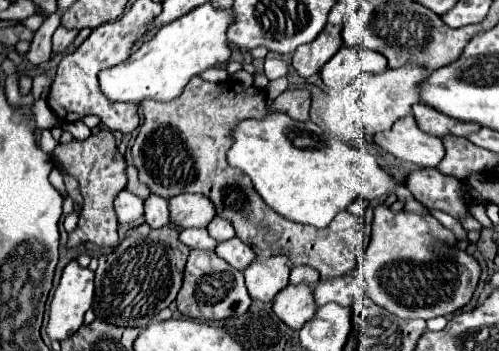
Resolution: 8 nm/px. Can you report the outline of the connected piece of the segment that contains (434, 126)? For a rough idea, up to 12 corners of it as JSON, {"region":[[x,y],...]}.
{"region":[[418,102],[418,126],[436,136],[478,132],[474,122],[450,118],[426,102]]}

